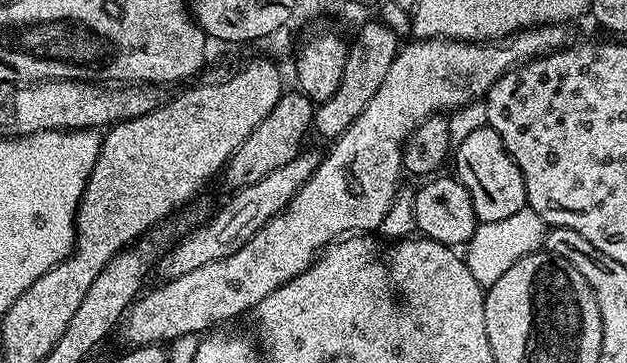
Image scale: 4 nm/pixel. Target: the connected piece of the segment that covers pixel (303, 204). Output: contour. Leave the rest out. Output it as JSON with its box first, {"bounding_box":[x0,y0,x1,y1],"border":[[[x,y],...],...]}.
{"bounding_box":[123,24,570,346],"border":[[[564,24],[556,25],[535,25],[531,29],[521,29],[512,37],[504,38],[503,43],[494,43],[492,41],[450,41],[448,39],[417,39],[398,52],[396,59],[391,63],[391,67],[387,71],[387,79],[383,79],[383,83],[379,87],[379,91],[375,91],[375,95],[371,99],[371,103],[365,105],[364,111],[356,117],[351,123],[351,127],[347,127],[347,131],[341,134],[332,142],[333,150],[326,157],[322,156],[317,163],[317,169],[309,177],[309,181],[303,185],[301,190],[289,200],[289,206],[286,207],[279,215],[275,215],[264,225],[259,231],[255,231],[255,235],[247,242],[243,243],[243,247],[239,247],[239,251],[235,251],[235,255],[227,255],[227,259],[215,259],[215,263],[207,263],[203,267],[198,267],[195,271],[187,271],[187,275],[179,275],[175,279],[161,283],[158,289],[151,293],[138,296],[137,300],[129,306],[124,318],[123,329],[125,325],[125,337],[130,342],[130,346],[138,345],[161,345],[162,343],[172,343],[175,339],[179,339],[183,335],[191,335],[192,333],[201,335],[206,331],[216,330],[224,321],[229,321],[232,317],[237,317],[240,313],[245,313],[256,308],[267,295],[271,295],[271,291],[275,291],[279,287],[283,287],[283,283],[287,283],[291,279],[295,279],[295,275],[299,275],[303,271],[307,271],[307,267],[312,265],[317,260],[319,254],[326,247],[333,244],[334,241],[344,238],[346,235],[357,235],[362,231],[380,230],[383,219],[387,215],[387,211],[391,211],[391,203],[397,197],[401,177],[403,178],[403,150],[405,142],[409,136],[413,134],[414,129],[421,124],[427,117],[440,114],[442,111],[458,110],[461,106],[468,105],[474,99],[484,98],[485,94],[504,73],[508,73],[510,69],[535,57],[543,57],[546,53],[553,53],[557,49],[565,48],[570,40],[569,33]]]}

